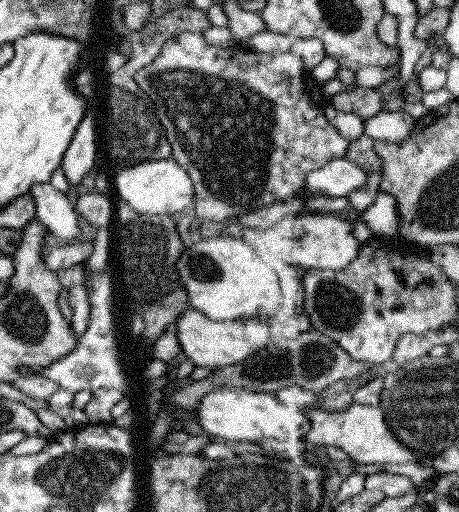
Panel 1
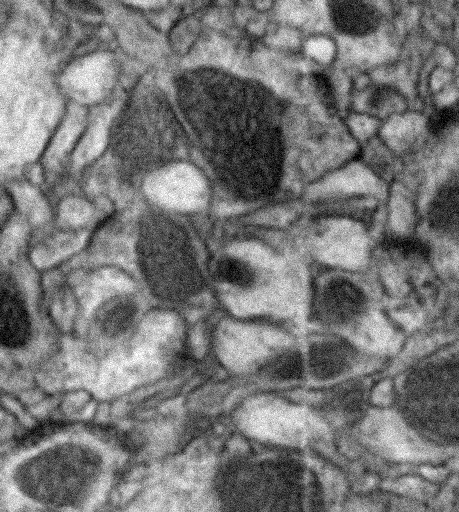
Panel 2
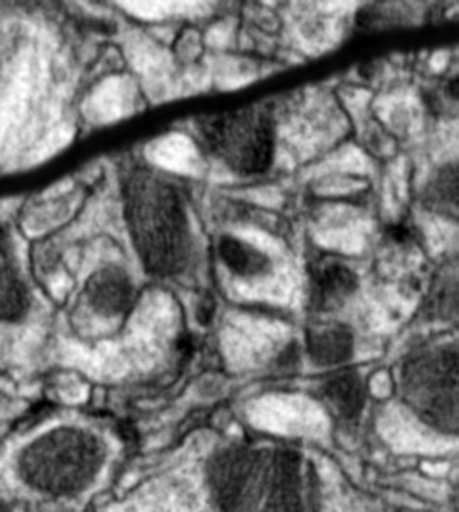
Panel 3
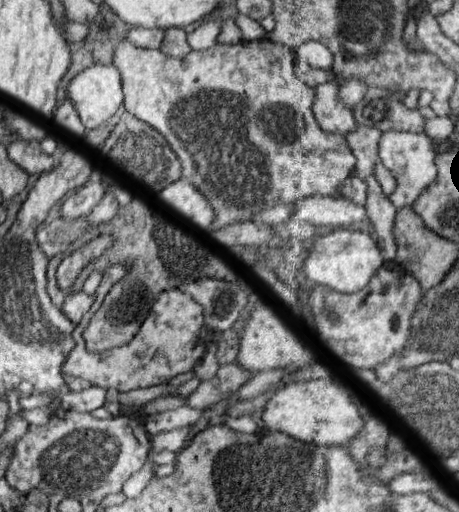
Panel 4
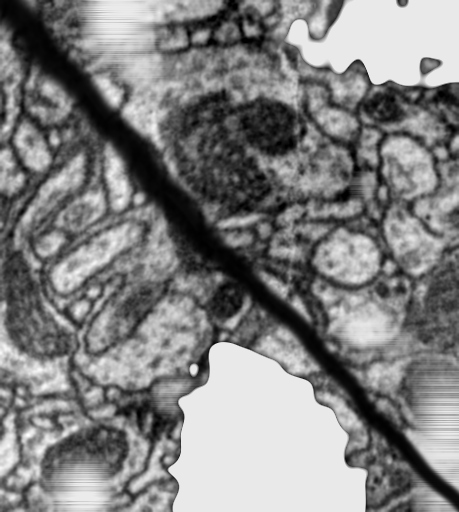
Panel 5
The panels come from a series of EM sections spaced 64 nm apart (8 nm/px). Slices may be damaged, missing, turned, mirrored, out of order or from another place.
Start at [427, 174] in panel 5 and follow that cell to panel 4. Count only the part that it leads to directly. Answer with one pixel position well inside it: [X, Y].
[409, 155]

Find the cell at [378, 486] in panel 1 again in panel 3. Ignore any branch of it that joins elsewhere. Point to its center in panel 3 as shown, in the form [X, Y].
[429, 489]

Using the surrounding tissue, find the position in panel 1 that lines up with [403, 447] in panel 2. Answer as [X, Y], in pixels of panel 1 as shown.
[392, 447]

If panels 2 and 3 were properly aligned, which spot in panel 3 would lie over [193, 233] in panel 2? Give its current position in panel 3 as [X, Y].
[182, 198]

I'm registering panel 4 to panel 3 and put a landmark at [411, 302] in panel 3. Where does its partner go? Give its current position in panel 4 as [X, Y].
[402, 335]

